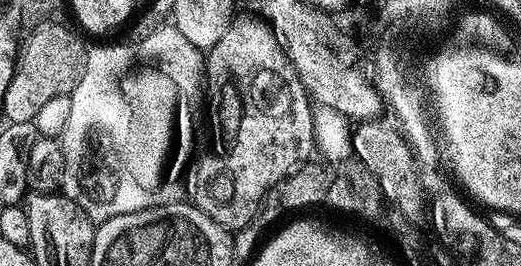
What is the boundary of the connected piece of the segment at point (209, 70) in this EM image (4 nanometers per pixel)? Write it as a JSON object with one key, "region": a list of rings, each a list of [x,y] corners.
{"region":[[[236,17],[231,23],[229,32],[213,44],[213,48],[206,51],[205,65],[203,67],[203,78],[205,79],[205,98],[207,94],[207,126],[211,129],[211,143],[208,144],[207,150],[203,150],[195,157],[190,159],[189,165],[185,171],[185,194],[191,205],[196,206],[205,216],[209,216],[217,224],[221,224],[226,230],[238,232],[244,230],[246,226],[251,225],[255,214],[259,210],[266,194],[270,189],[278,184],[279,181],[285,181],[292,173],[303,166],[316,153],[315,144],[315,124],[316,115],[311,115],[312,99],[309,97],[307,90],[303,87],[303,82],[297,76],[293,64],[287,58],[278,38],[272,33],[270,27],[267,27],[262,21],[254,22],[251,18]]]}

